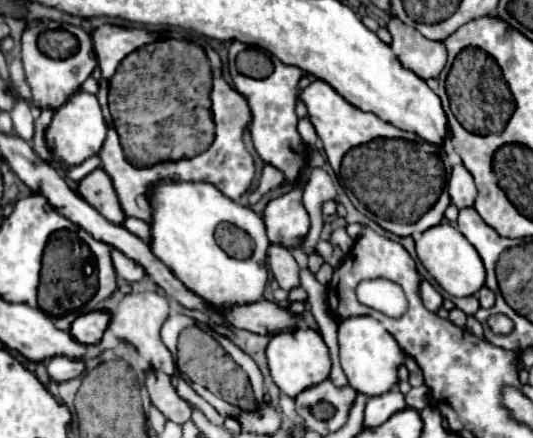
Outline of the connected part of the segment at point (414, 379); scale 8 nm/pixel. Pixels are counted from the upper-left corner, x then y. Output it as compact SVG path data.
M407 356L407 358L405 358L405 364L407 364L407 368L409 368L409 382L411 382L411 386L421 386L421 384L423 384L423 372L421 372L421 368L417 366L417 362L415 362L411 356Z

